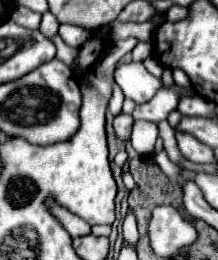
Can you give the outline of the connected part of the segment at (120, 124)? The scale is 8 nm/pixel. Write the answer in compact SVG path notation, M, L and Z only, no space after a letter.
M120 113L118 117L114 117L114 133L120 141L130 141L130 131L132 131L132 117Z

